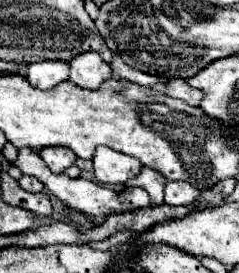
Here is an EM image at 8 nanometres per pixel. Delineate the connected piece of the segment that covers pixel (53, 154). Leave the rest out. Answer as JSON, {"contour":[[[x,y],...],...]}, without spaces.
{"contour":[[[42,148],[40,156],[54,174],[64,172],[68,166],[76,162],[76,154],[70,148]]]}

